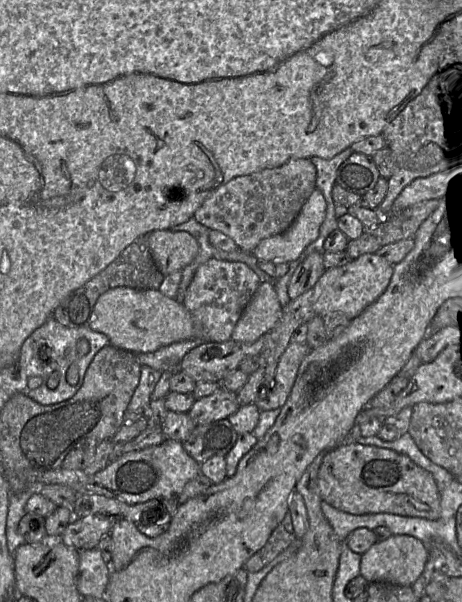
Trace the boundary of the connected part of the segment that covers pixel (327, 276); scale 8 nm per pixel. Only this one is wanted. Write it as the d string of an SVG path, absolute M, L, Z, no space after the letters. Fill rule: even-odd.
M376 253L363 254L347 264L325 269L313 287L316 315L344 315L354 319L374 303L387 289L393 274L393 266Z

